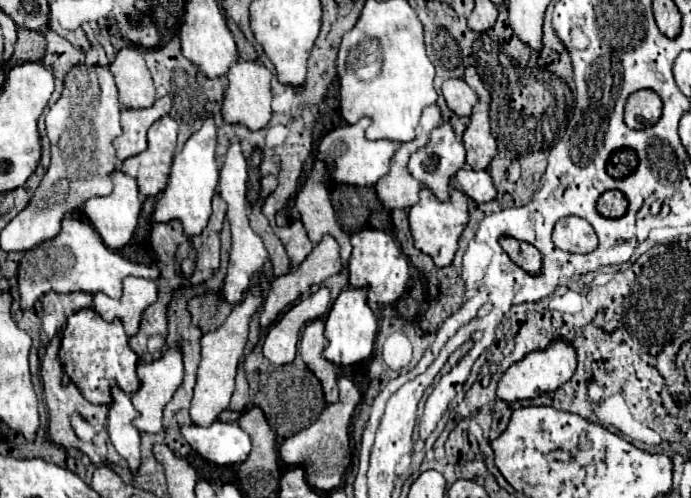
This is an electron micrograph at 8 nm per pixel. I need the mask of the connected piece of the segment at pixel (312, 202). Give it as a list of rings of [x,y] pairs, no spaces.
[[[316,160],[310,176],[306,178],[304,186],[300,188],[296,196],[296,210],[300,212],[300,218],[306,226],[306,232],[312,244],[318,244],[324,234],[332,234],[336,242],[340,244],[342,260],[348,260],[352,252],[350,236],[340,228],[336,220],[334,208],[330,204],[330,194],[324,184],[324,172],[326,172],[324,162]]]

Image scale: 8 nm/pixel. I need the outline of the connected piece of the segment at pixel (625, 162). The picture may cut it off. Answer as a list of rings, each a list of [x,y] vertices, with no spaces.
[[[618,148],[608,162],[610,174],[606,164],[606,176],[610,176],[610,180],[626,180],[626,176],[634,176],[634,172],[638,172],[638,152],[634,152],[634,148]]]

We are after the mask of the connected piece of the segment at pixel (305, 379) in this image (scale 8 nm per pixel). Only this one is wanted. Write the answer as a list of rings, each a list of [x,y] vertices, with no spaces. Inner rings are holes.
[[[256,344],[254,350],[246,356],[244,368],[246,368],[248,384],[250,384],[250,400],[254,406],[258,406],[264,412],[270,428],[278,436],[278,442],[298,434],[304,428],[308,428],[312,422],[318,420],[318,416],[326,408],[322,384],[310,372],[310,368],[304,364],[299,351],[290,364],[277,366],[264,358],[262,344]]]

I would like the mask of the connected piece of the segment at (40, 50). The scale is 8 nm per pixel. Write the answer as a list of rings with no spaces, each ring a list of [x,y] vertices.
[[[18,28],[18,42],[12,60],[16,64],[22,62],[40,62],[46,52],[46,36],[36,30]]]

